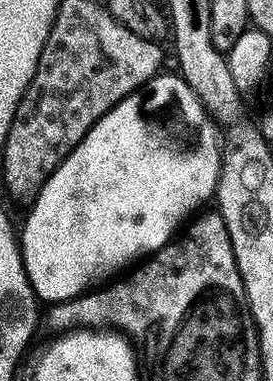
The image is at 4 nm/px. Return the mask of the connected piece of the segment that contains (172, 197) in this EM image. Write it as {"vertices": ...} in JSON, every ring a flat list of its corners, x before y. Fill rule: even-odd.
{"vertices":[[161,72,150,79,143,90,126,96,114,108,110,108,110,112,106,112,106,116,97,120,90,128,90,132,86,132,86,136,78,144,78,148,74,148,74,152,70,152,70,156,66,156,66,160,62,160,62,164,53,172,50,180,46,180,46,184,40,189,38,196,32,199,30,203,32,211,29,212,28,219,24,222,24,230,22,226,18,234,20,254,24,258,26,276,41,303,60,302,60,304,67,304,72,298,77,298,79,294,86,294,89,290,115,279,117,275,127,271,133,264,139,263,145,256,156,253,167,242,171,242,177,231,201,209,199,206,207,198,209,201,215,195,220,175,222,130,220,134,219,128,208,119,207,113,209,111,204,103,200,102,198,96,194,94,190,85,179,73],[168,110,173,110,177,120,192,133,189,138,168,138]]}

